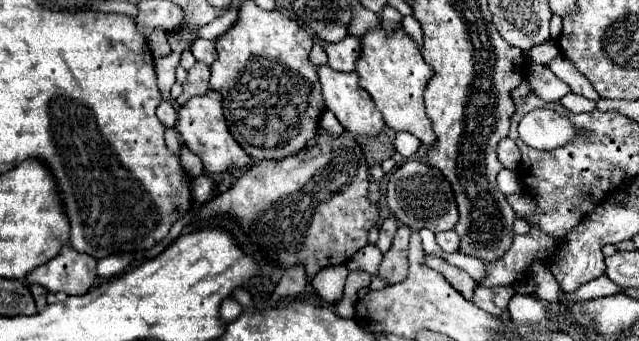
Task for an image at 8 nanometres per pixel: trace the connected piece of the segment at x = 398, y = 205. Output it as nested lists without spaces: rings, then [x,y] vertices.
[[[407,160],[395,166],[395,170],[389,174],[385,196],[391,214],[411,230],[421,228],[429,228],[433,232],[453,230],[459,220],[459,210],[451,184],[447,182],[447,178],[443,178],[441,172],[419,160]]]

